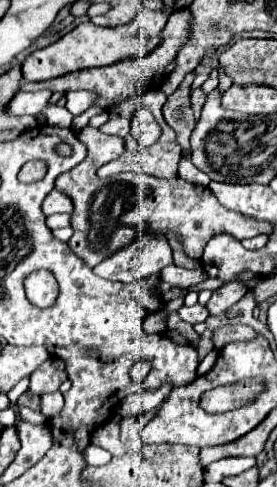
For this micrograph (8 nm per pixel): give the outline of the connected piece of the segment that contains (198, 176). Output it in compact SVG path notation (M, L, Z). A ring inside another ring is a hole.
M182 156L180 158L180 162L178 162L178 176L196 185L208 186L211 181L206 173L200 171L192 164L190 156Z

